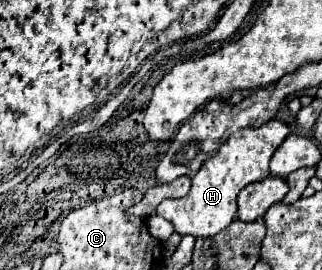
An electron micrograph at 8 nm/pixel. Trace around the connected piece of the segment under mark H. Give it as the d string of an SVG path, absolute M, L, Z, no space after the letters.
M276 118L268 120L260 128L244 128L234 132L226 144L220 146L214 158L208 158L202 168L192 178L192 190L184 198L176 200L164 200L156 214L170 220L174 224L174 230L178 234L192 234L196 238L200 236L214 236L220 230L224 230L236 216L236 196L238 192L248 186L250 182L258 182L270 176L270 158L276 152L276 148L284 142L284 138L290 134L288 126Z

